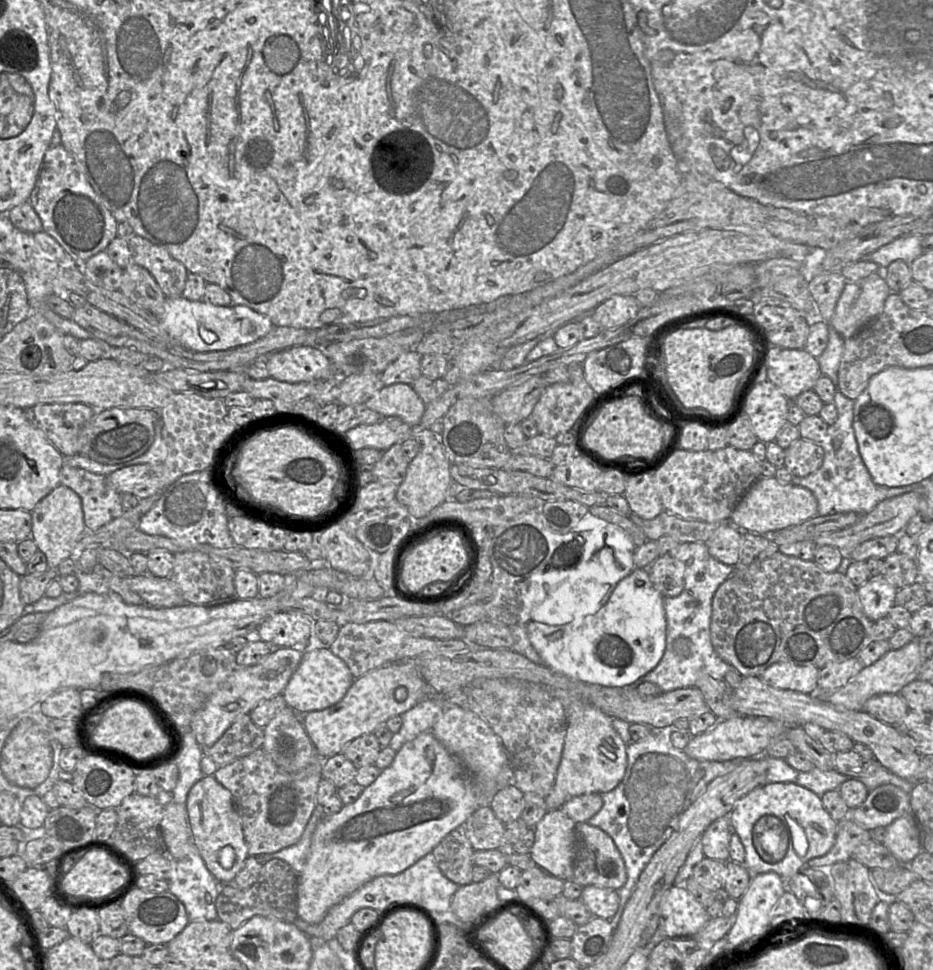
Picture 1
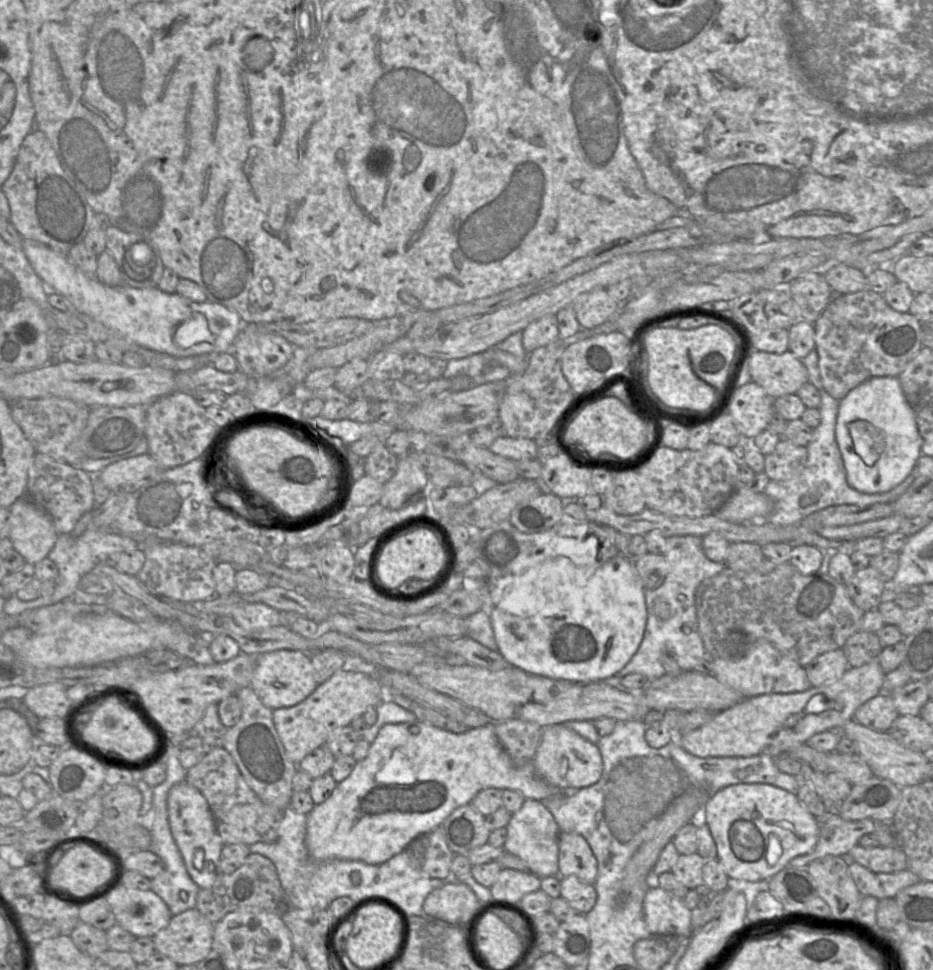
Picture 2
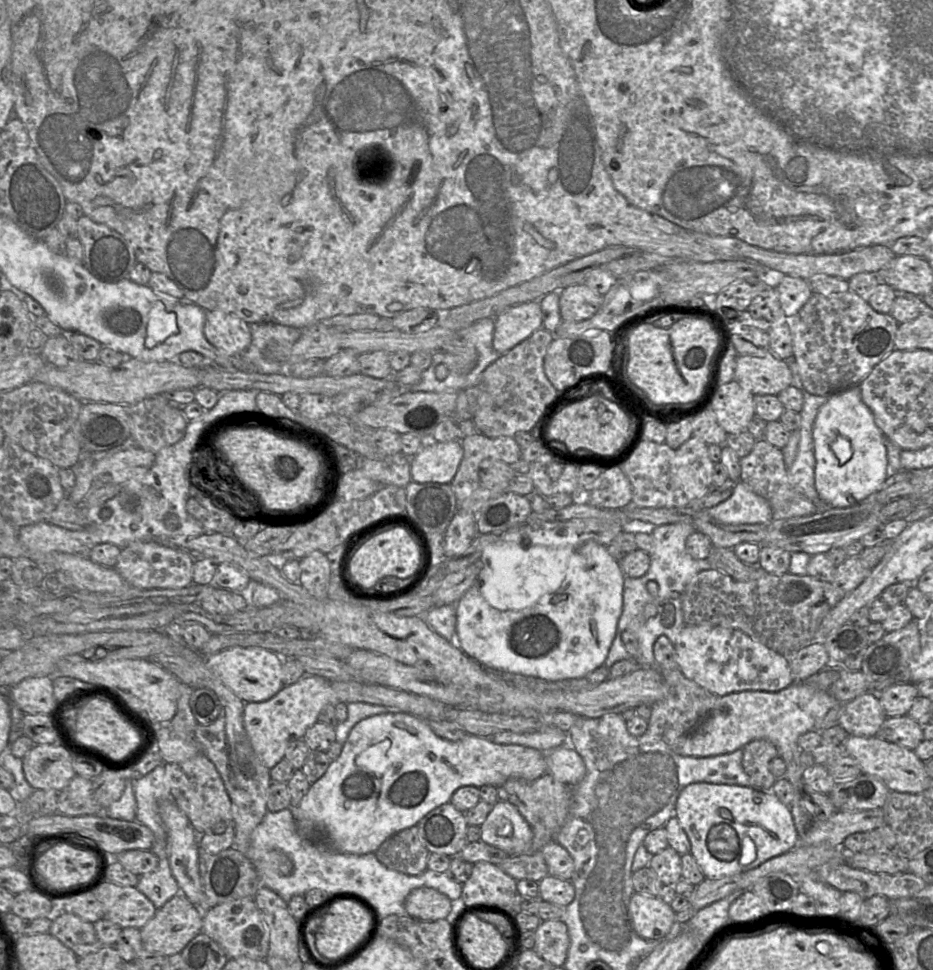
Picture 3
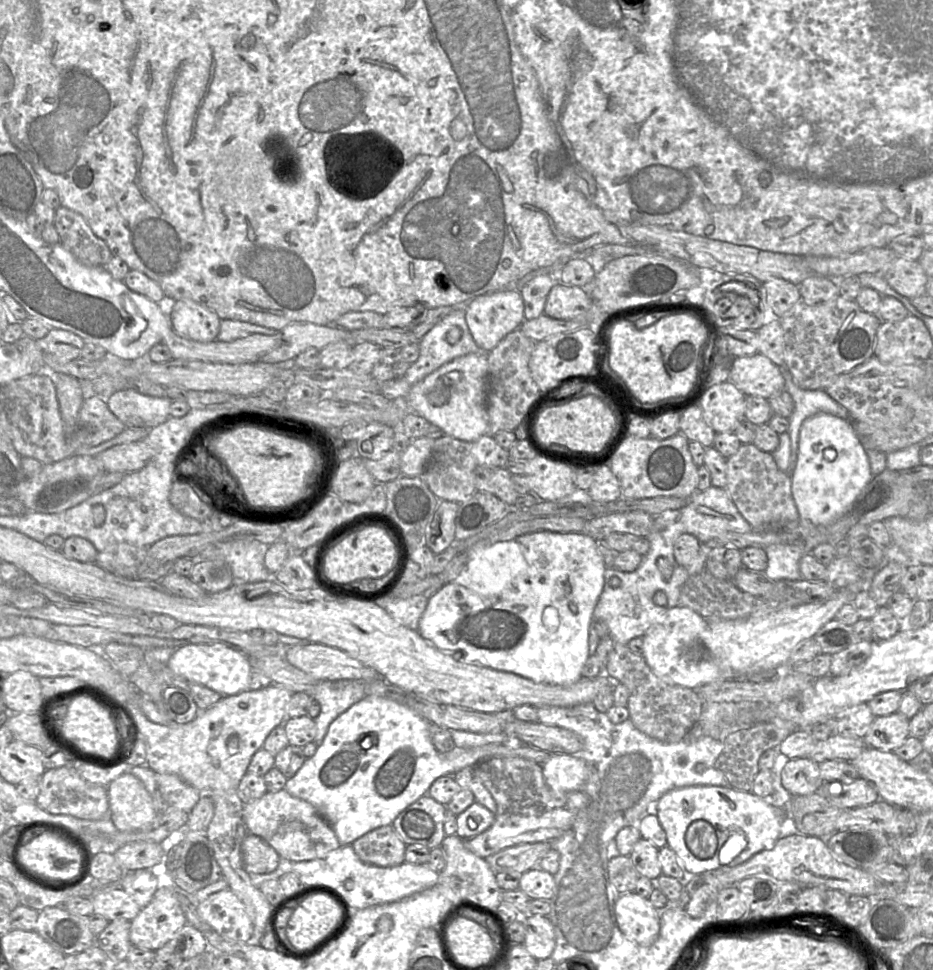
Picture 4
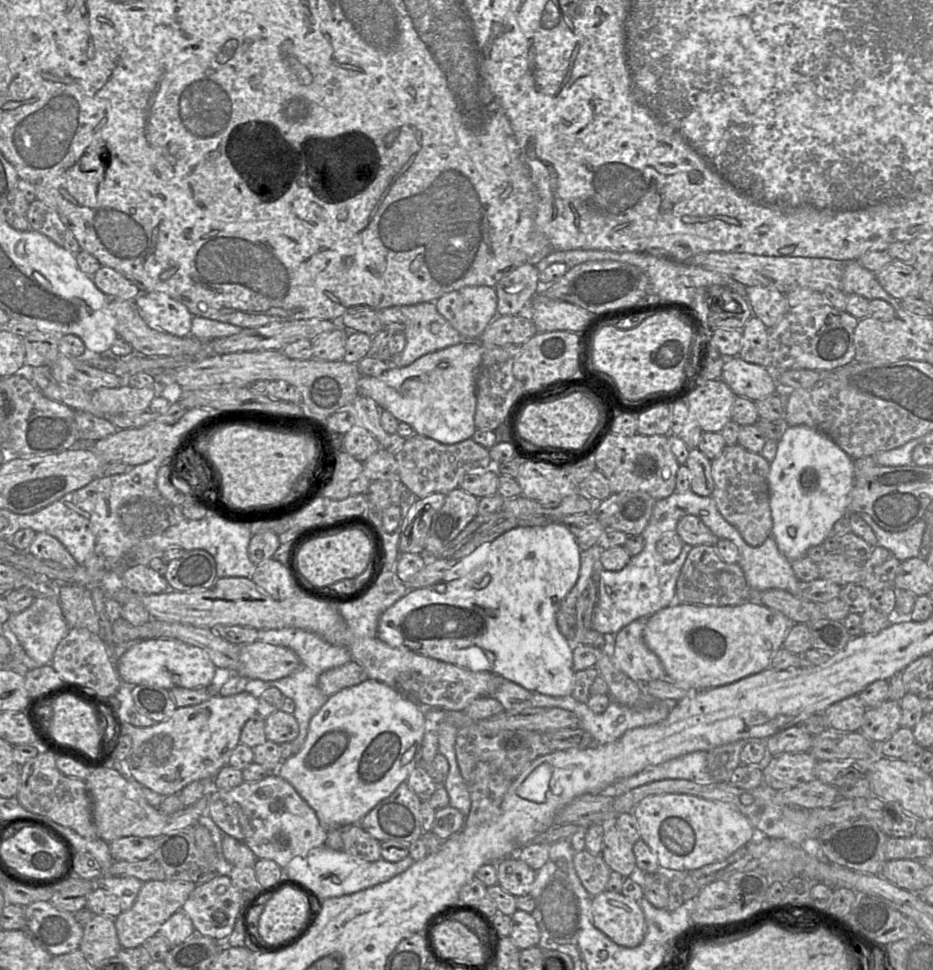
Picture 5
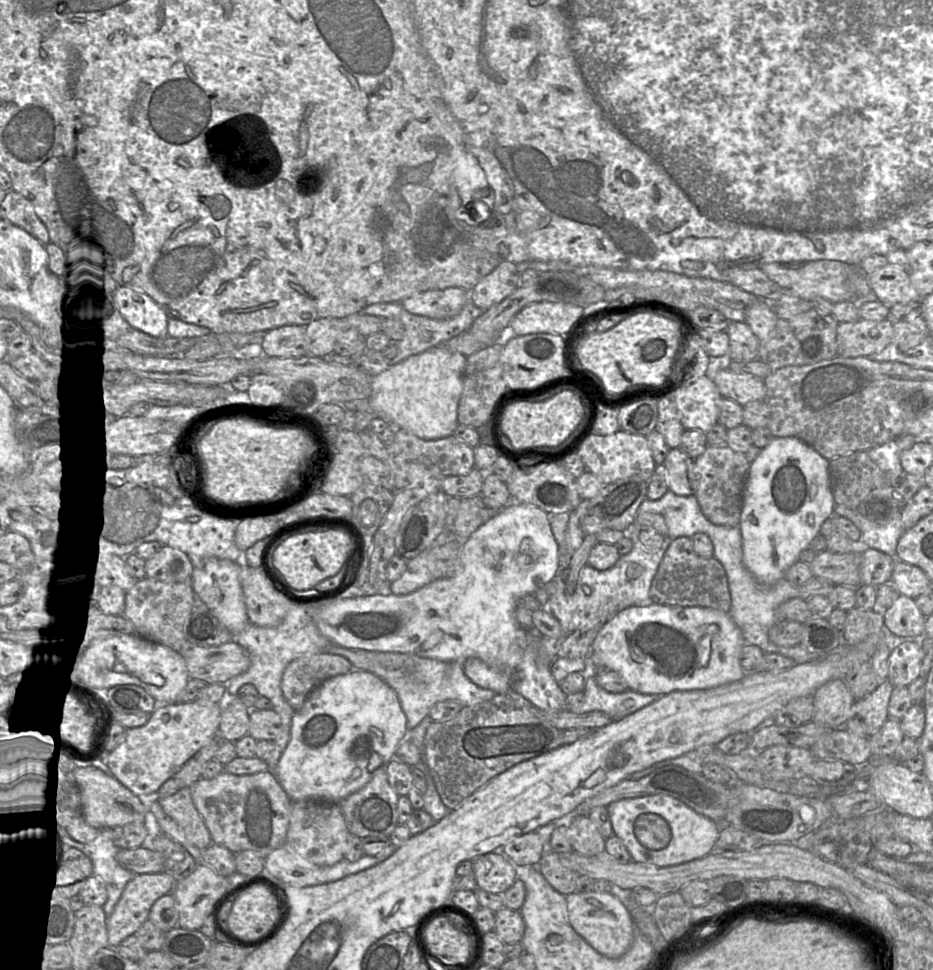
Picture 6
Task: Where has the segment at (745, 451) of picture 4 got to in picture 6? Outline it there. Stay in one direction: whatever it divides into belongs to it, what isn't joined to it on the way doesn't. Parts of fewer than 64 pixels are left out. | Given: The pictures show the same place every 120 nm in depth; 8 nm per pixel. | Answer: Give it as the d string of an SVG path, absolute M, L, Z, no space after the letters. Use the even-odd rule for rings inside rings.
M727 445L707 447L693 464L693 495L704 516L716 525L738 528L743 492L751 462L746 453L733 451Z

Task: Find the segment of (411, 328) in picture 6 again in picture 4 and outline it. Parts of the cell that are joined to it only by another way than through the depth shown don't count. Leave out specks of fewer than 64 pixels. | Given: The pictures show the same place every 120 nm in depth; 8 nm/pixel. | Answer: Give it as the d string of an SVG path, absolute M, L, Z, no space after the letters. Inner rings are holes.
M454 310L437 323L418 342L419 358L410 365L406 374L402 378L396 378L386 383L380 384L380 393L387 399L404 400L412 386L423 380L426 376L439 369L444 364L467 354L480 353L478 345L475 343L465 320L465 310Z

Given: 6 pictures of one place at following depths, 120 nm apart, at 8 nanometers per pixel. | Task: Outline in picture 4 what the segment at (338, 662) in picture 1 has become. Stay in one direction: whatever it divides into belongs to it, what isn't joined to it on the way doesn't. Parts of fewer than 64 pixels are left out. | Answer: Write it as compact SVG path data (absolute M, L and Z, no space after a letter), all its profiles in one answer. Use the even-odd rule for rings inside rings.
M183 643L172 650L167 666L177 675L210 688L222 696L236 695L250 688L254 673L249 657L241 650L224 643Z

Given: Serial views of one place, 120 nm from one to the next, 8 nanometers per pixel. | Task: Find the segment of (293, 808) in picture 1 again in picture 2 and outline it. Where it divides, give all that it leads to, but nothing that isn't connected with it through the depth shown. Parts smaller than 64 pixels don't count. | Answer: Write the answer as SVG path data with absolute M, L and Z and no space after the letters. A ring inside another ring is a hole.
M213 747L202 759L186 770L185 781L206 798L216 830L224 844L273 843L279 838L284 809L265 804L248 786L232 756L223 747Z

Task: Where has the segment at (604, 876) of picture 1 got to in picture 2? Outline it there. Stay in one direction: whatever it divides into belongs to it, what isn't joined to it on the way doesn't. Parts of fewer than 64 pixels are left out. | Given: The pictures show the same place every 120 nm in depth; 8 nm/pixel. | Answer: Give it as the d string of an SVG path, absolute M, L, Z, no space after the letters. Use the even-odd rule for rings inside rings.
M575 832L559 836L559 876L574 876L588 884L594 884L598 875L598 864L588 841Z

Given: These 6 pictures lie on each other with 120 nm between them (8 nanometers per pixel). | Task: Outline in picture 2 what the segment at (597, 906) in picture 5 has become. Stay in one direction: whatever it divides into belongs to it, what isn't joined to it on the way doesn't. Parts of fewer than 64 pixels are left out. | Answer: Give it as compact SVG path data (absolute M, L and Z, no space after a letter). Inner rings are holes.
M650 886L643 899L643 914L653 936L684 937L692 934L692 911L658 886Z

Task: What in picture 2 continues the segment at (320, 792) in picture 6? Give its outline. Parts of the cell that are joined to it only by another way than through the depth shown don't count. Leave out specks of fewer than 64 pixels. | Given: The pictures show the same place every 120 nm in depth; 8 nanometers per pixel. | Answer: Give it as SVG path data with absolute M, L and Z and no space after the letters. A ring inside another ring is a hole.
M418 721L412 723L385 724L379 729L377 737L370 744L367 756L363 760L357 762L353 771L346 779L337 783L333 792L325 801L316 804L307 814L306 843L308 851L311 858L318 862L350 860L367 864L382 864L403 852L417 837L437 829L453 810L459 806L469 804L478 792L486 788L513 790L526 799L534 800L545 800L550 797L561 795L562 793L560 789L549 785L540 777L533 763L516 765L501 745L492 725L470 729L462 733L453 733Z

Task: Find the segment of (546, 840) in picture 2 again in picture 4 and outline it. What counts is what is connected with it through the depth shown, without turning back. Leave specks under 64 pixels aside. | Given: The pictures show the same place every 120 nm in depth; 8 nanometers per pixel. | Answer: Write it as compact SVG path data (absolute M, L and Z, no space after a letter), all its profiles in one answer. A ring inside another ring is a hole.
M474 802L465 811L456 816L456 833L463 841L469 840L485 830L487 830L495 821L495 814Z

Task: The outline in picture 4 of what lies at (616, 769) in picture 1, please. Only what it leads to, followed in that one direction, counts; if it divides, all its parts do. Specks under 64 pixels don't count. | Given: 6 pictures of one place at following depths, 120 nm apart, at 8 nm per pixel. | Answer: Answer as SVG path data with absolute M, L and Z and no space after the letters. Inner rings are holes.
M551 754L542 764L542 772L552 790L567 793L583 788L590 775L590 766L578 755Z

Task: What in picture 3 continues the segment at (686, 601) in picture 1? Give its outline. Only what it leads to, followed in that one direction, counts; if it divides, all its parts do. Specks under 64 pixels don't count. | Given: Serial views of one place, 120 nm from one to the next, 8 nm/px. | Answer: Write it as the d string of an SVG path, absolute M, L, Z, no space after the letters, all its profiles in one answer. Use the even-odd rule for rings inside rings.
M687 522L652 527L653 552L649 570L640 578L626 577L624 580L618 631L631 659L640 664L655 665L653 647L660 636L668 637L676 645L686 625L682 610L684 589L696 574L713 569L708 558L696 560L686 551L686 540L695 531L695 527Z

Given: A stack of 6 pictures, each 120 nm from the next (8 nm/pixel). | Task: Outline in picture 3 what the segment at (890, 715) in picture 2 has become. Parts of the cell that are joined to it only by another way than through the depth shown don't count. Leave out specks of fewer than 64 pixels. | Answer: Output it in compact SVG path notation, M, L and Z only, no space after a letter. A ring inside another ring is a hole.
M869 692L840 705L837 724L849 736L871 737L877 735L886 718L878 694Z

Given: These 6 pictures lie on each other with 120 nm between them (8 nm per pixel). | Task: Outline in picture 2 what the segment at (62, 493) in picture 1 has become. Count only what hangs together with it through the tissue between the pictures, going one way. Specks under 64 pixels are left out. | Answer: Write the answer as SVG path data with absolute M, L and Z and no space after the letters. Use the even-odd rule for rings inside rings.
M26 497L6 508L11 513L8 538L14 548L29 564L47 558L59 535L48 514Z

